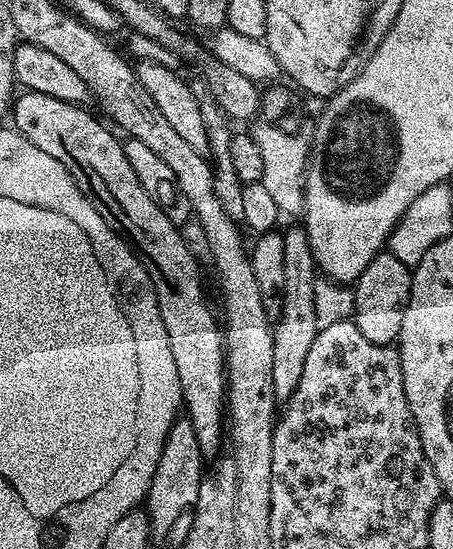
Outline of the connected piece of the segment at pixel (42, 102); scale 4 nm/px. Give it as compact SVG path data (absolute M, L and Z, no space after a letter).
M25 91L20 95L15 97L10 109L10 120L16 131L34 142L38 150L46 150L50 158L58 158L58 162L66 166L90 206L94 206L94 210L102 214L106 226L110 226L132 247L132 253L136 255L138 262L142 262L146 274L150 274L150 282L158 298L158 310L162 314L162 326L166 326L166 338L170 342L170 351L174 354L174 366L178 370L180 398L186 418L194 426L194 434L198 434L198 446L205 458L219 457L220 443L223 440L225 443L226 440L226 349L217 313L216 316L212 313L212 308L200 289L200 264L196 261L195 254L188 249L178 225L170 220L163 208L156 205L143 189L142 182L138 180L138 175L134 174L134 169L126 158L121 137L99 115L91 116L87 107L50 98L50 94Z

